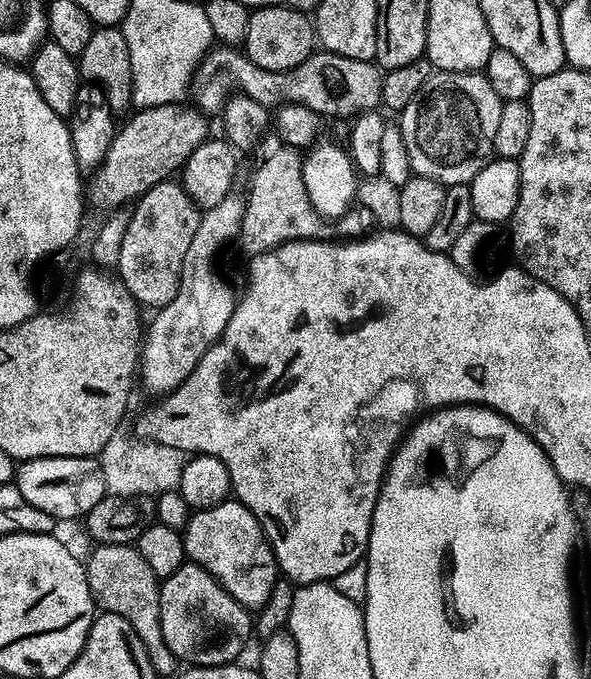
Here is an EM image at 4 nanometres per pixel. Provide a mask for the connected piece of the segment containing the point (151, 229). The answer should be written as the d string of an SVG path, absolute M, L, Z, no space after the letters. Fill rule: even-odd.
M169 178L147 192L139 200L135 201L134 207L131 209L132 217L128 220L128 225L122 228L124 237L122 238L122 250L120 251L120 263L118 265L118 279L137 305L144 304L151 310L159 310L165 308L174 298L174 294L178 294L180 289L180 275L182 274L182 262L184 259L180 257L180 244L186 250L186 246L190 246L190 236L194 236L192 230L184 226L184 218L180 222L176 222L176 228L168 228L166 216L162 214L162 226L158 230L158 206L162 206L162 210L166 210L168 206L168 196L180 196L174 194L176 190L175 179Z

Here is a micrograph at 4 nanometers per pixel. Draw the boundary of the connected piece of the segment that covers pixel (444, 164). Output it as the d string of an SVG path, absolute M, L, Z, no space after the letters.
M433 71L432 77L410 98L398 116L398 127L406 142L406 154L410 154L410 166L417 176L437 180L445 186L468 184L482 170L482 166L493 159L494 133L498 131L498 118L502 118L504 101L490 86L487 75L479 72Z

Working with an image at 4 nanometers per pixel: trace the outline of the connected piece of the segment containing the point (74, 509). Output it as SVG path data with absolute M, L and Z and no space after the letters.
M43 456L17 467L14 487L38 510L46 510L58 522L79 521L106 495L101 461L91 456Z

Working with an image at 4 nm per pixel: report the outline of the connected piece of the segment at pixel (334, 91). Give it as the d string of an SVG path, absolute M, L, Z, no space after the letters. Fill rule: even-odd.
M217 45L204 55L192 76L190 96L195 107L205 115L219 115L236 95L254 99L267 108L282 103L305 105L319 116L352 118L363 111L373 111L380 104L381 73L367 60L343 58L340 54L316 50L298 66L288 71L263 70L237 47Z

